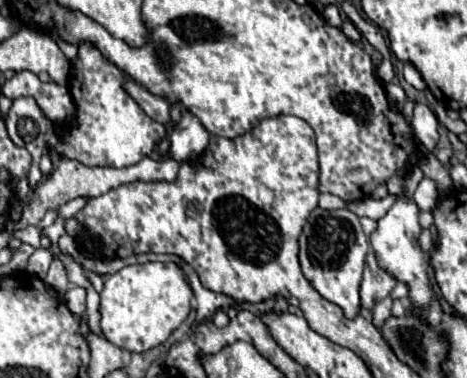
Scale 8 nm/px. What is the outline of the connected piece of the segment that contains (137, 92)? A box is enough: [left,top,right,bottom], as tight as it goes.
[125,81,171,123]

